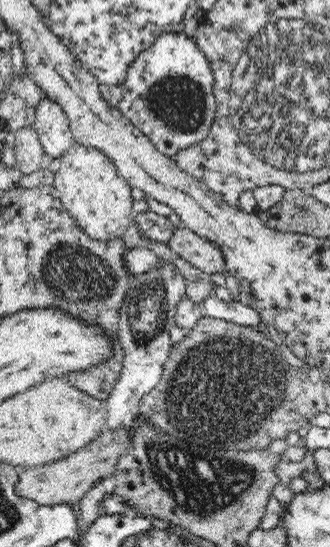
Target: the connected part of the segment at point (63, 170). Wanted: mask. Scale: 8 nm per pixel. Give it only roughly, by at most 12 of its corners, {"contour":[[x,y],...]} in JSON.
{"contour":[[75,143],[53,187],[84,233],[124,236],[132,188],[99,149]]}

